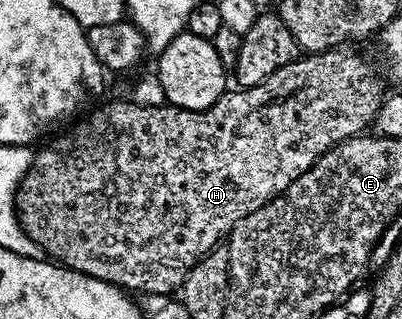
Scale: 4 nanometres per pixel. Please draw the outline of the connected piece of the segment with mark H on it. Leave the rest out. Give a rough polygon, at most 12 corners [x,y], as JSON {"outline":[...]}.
{"outline":[[305,54],[97,106],[16,193],[49,260],[168,297],[386,98]]}

